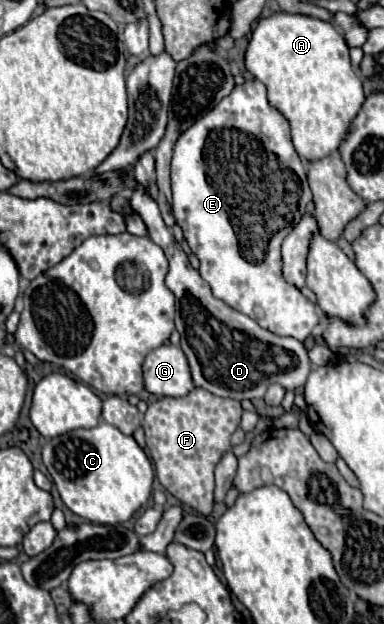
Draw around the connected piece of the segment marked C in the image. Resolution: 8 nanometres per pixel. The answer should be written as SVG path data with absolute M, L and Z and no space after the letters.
M106 422L48 440L42 448L42 460L64 504L94 524L120 524L130 520L152 492L154 470L146 452L132 436L122 434Z

